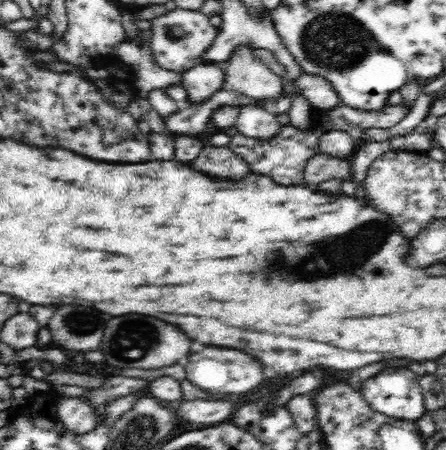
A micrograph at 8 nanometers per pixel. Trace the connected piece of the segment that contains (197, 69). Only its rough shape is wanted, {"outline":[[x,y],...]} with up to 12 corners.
{"outline":[[218,64],[180,74],[190,104],[202,104],[224,86]]}

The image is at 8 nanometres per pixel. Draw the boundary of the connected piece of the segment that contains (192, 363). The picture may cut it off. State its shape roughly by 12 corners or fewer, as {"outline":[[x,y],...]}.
{"outline":[[204,348],[184,366],[212,396],[258,388],[264,366],[234,348]]}

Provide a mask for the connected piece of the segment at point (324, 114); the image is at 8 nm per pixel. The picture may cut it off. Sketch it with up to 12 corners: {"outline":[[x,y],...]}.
{"outline":[[338,104],[312,108],[312,124],[344,130],[360,144],[366,130],[396,126],[412,108],[366,112]]}

